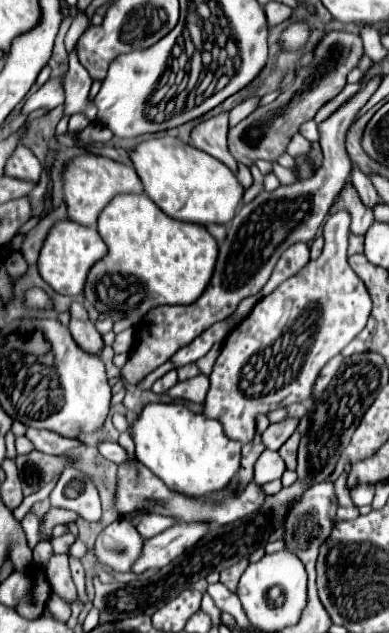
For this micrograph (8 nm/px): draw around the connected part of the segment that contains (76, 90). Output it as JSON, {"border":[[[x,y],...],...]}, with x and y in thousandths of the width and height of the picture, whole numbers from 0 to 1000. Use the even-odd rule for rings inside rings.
{"border":[[[195,74],[185,77],[177,87],[175,122],[165,131],[165,144],[170,144],[170,160],[165,160],[165,182],[185,185],[190,179],[211,179],[221,182],[234,193],[247,188],[247,169],[242,160],[231,156],[231,134],[237,134],[237,122],[231,115],[206,101]]]}

